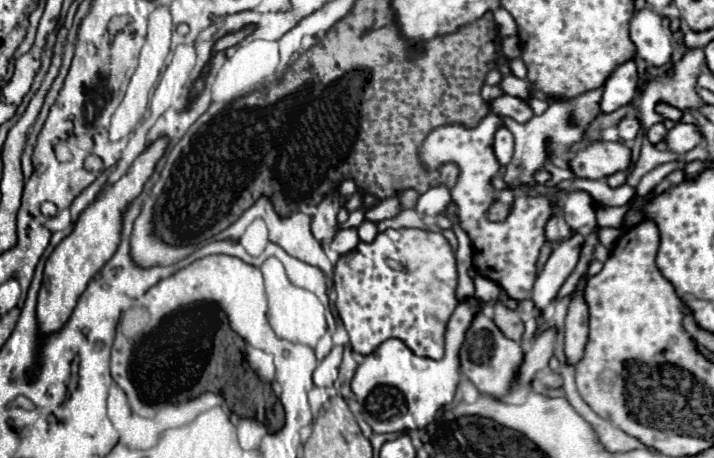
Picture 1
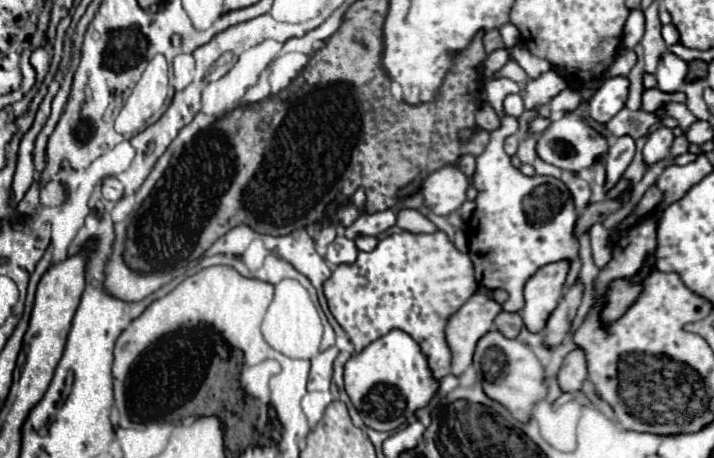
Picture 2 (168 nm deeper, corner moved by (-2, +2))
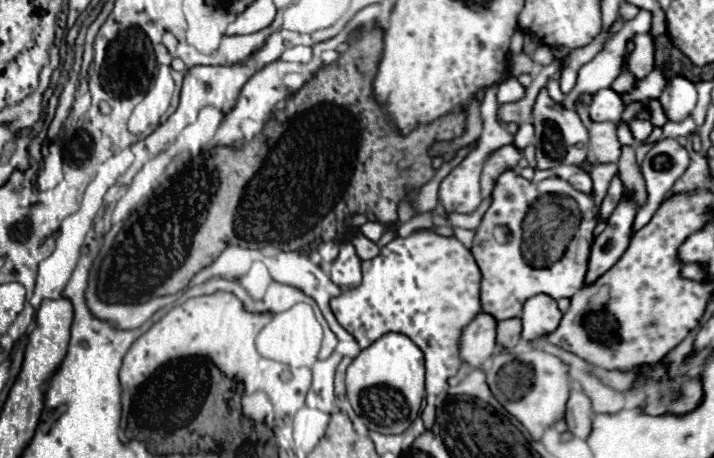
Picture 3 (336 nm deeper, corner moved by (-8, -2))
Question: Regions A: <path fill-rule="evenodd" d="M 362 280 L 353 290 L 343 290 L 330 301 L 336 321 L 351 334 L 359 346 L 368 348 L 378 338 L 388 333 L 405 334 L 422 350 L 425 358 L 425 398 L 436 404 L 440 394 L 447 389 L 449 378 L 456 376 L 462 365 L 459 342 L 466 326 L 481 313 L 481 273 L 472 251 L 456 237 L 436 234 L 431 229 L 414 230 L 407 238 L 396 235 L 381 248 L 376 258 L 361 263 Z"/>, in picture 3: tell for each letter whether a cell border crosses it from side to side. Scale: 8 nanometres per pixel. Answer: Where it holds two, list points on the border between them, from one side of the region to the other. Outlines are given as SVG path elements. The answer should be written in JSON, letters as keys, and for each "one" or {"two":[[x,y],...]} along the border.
{"A":"one"}

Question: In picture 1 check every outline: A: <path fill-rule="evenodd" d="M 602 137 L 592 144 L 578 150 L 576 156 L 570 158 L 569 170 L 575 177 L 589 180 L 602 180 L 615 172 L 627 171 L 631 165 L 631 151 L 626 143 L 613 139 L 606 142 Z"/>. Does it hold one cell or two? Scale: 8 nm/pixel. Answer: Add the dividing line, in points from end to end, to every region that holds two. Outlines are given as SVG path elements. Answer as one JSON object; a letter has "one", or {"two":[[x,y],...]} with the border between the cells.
{"A":"one"}

